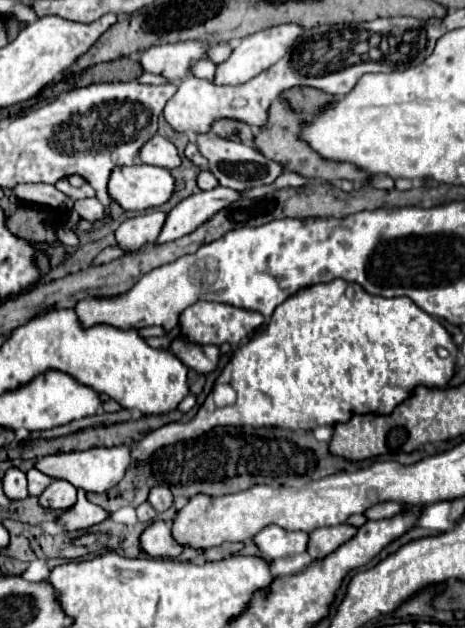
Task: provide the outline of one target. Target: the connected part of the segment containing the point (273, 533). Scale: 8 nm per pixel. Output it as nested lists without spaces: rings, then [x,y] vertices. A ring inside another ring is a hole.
[[[265,527],[253,537],[253,543],[259,547],[261,555],[269,559],[281,559],[285,555],[305,553],[307,551],[309,535],[303,531],[283,531],[283,527]]]

